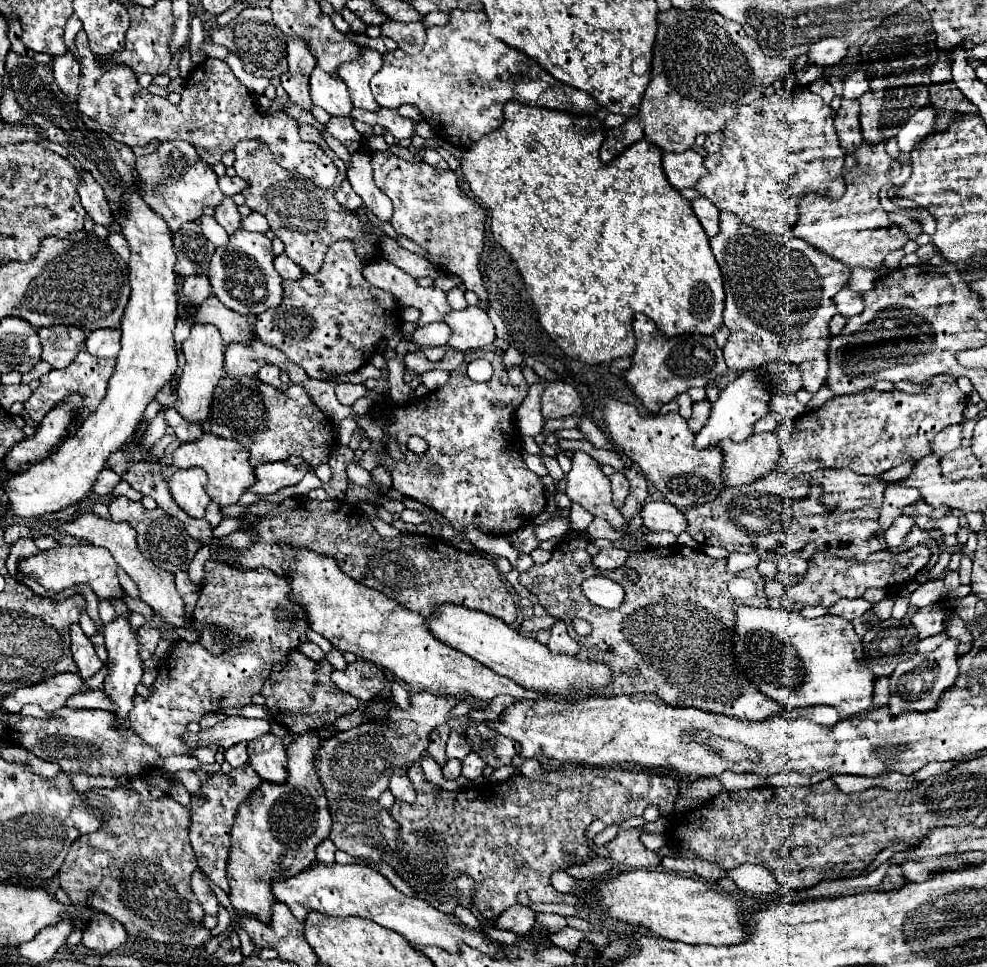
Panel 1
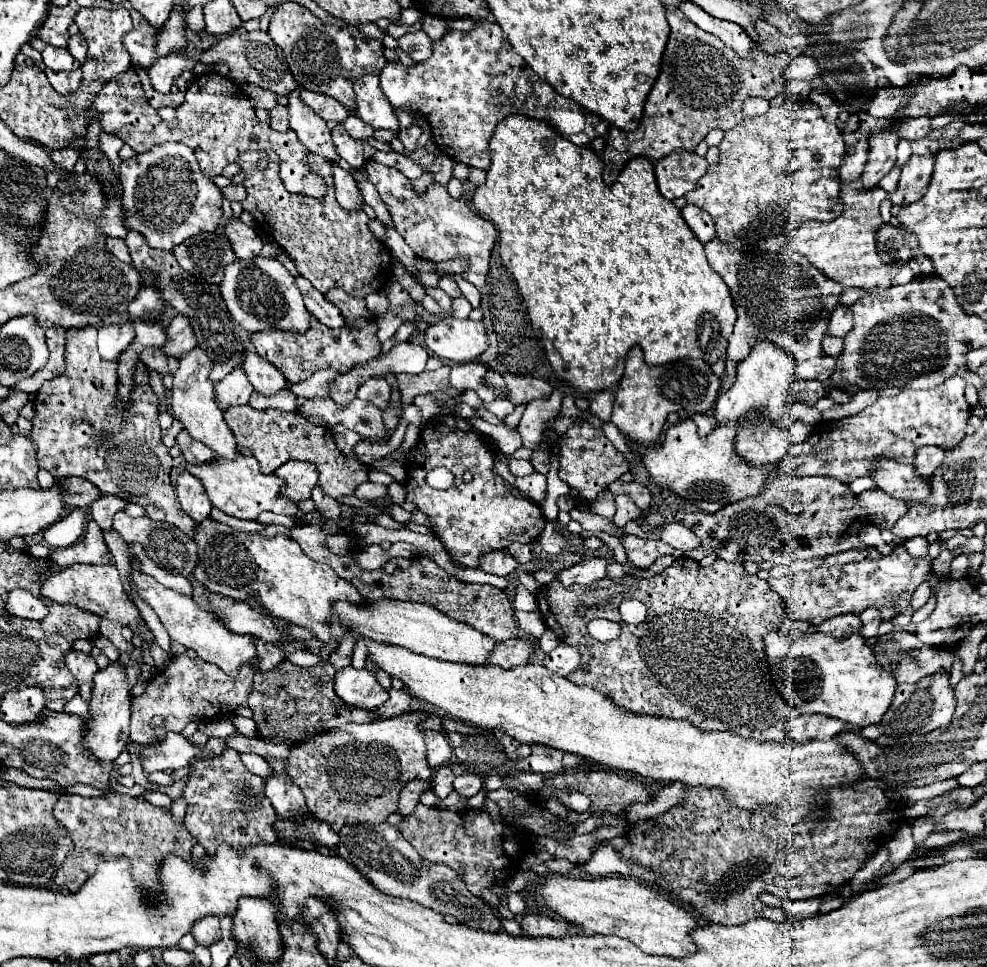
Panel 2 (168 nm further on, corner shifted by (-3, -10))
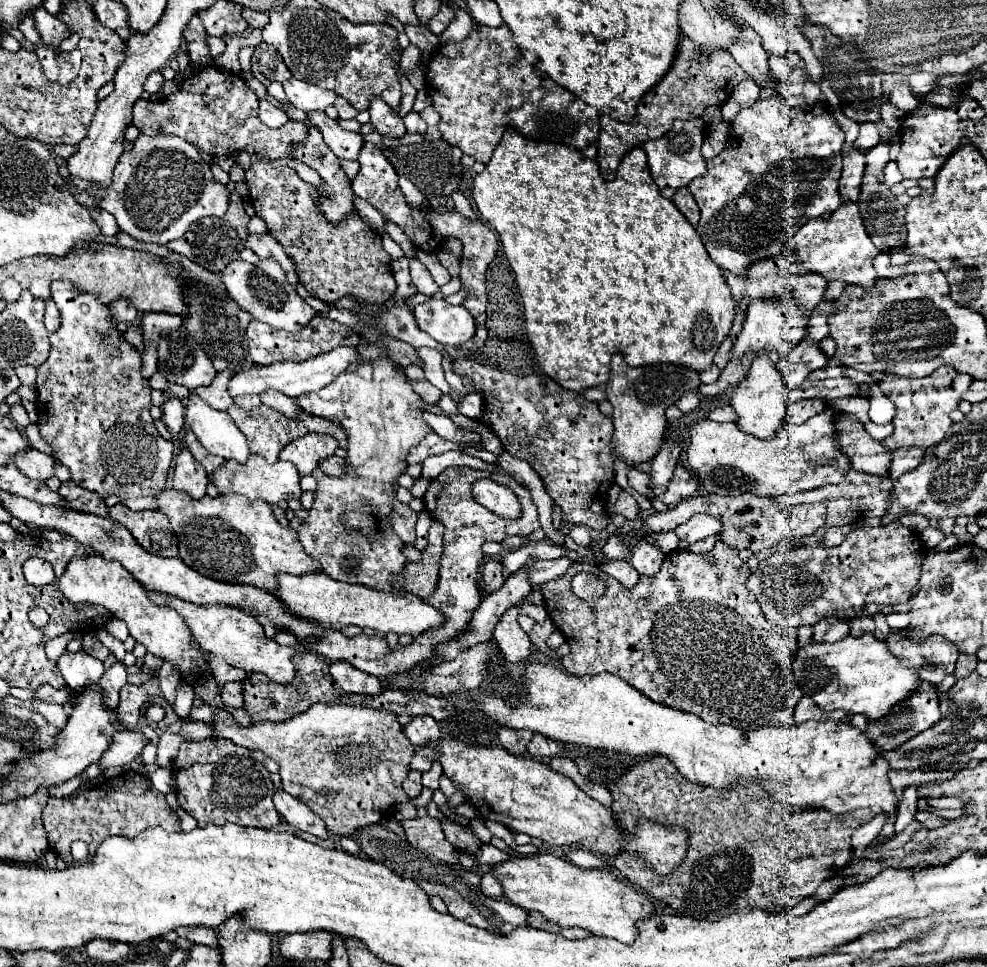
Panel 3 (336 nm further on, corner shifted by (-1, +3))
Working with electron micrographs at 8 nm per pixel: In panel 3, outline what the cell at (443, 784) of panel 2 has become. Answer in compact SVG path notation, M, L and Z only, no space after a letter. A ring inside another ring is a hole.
M434 762L432 768L430 768L428 772L422 774L422 784L424 784L426 788L436 790L436 788L438 788L438 780L440 780L440 776L442 776L442 764L440 764L440 762Z

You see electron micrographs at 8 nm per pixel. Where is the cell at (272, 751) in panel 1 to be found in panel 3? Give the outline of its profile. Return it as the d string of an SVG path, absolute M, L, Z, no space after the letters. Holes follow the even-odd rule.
M276 790L274 792L274 806L280 812L280 816L296 830L314 834L318 838L328 838L326 824L302 800L296 800L292 794L288 794L284 790Z

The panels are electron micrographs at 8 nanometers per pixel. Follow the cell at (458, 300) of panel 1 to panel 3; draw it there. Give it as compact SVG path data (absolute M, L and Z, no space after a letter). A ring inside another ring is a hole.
M410 256L408 262L410 262L410 276L412 276L412 282L414 282L414 286L418 288L418 292L422 292L422 294L426 294L426 296L434 296L440 288L438 288L438 284L432 280L430 272L426 270L426 266L424 266L416 256Z

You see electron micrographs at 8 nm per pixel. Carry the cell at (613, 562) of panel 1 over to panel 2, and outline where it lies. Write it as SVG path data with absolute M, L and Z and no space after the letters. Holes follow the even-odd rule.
M590 557L574 567L568 567L568 569L562 569L556 579L564 585L564 587L570 587L572 583L594 583L598 579L604 579L606 577L606 565L608 565L608 559L604 557Z

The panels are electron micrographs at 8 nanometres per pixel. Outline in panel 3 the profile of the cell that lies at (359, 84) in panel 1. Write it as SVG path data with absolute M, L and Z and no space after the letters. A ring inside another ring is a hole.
M372 98L368 112L370 112L370 122L374 124L374 128L380 134L390 136L390 138L400 138L400 136L406 134L406 128L404 128L402 118L384 100Z

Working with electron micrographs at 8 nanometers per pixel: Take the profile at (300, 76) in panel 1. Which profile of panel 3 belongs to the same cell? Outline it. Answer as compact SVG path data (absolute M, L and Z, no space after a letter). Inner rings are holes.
M316 110L316 112L308 112L308 122L310 126L318 128L320 134L324 136L326 146L338 156L338 158L346 158L346 160L356 160L362 148L362 136L358 132L348 132L342 130L338 126L336 120L328 118L326 112Z

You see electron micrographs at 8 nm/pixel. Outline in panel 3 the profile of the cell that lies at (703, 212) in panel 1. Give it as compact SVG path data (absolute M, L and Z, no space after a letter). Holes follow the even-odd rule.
M680 188L680 190L676 192L676 196L672 198L672 202L674 202L674 204L678 206L678 210L690 220L692 226L698 224L698 220L700 220L698 204L696 204L696 200L692 198L692 194L688 192L688 188Z

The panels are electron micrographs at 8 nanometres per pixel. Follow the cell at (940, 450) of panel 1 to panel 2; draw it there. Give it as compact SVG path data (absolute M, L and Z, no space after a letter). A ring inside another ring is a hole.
M922 447L916 451L916 459L914 459L914 471L918 477L930 477L934 473L934 469L938 465L942 465L946 455L946 449L938 449L938 447Z

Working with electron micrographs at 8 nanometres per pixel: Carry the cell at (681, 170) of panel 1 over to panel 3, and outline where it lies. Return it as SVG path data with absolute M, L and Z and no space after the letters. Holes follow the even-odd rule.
M700 118L694 120L676 120L672 130L668 134L664 134L658 140L648 140L644 144L644 152L648 156L648 168L650 174L654 178L654 182L664 188L664 186L672 186L672 188L684 188L688 186L694 178L704 176L706 174L706 162L700 154L700 146L706 134L706 124Z

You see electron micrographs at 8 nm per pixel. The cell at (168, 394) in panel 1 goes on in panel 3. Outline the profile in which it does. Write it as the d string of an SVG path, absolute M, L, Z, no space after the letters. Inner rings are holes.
M131 325L126 332L124 337L130 344L132 344L137 350L144 350L144 342L141 335L140 329L136 325Z

